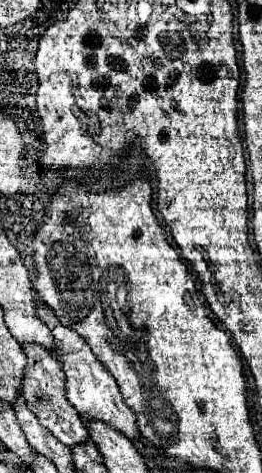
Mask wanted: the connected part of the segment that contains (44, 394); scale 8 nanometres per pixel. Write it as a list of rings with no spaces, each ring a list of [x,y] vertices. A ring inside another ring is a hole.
[[[24,345],[22,349],[28,355],[28,369],[24,373],[24,383],[22,383],[22,391],[24,391],[24,399],[28,403],[28,409],[40,419],[40,423],[48,431],[52,431],[52,435],[60,443],[64,443],[68,447],[84,445],[88,441],[88,431],[80,419],[80,415],[74,411],[74,407],[66,399],[66,379],[64,379],[64,371],[62,371],[58,359],[54,359],[52,353],[40,345]]]

